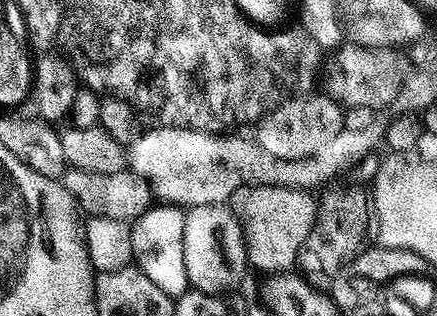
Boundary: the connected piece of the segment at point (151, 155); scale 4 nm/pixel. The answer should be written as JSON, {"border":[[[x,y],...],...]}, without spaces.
{"border":[[[377,111],[370,124],[362,129],[347,129],[339,131],[338,136],[326,143],[327,149],[319,154],[313,154],[309,159],[296,159],[287,161],[286,158],[272,156],[263,149],[261,143],[254,138],[233,137],[231,133],[214,133],[208,131],[192,130],[189,127],[163,126],[144,130],[139,139],[131,144],[126,152],[128,170],[136,177],[142,179],[149,186],[150,194],[160,202],[182,209],[198,207],[207,204],[226,204],[241,188],[258,187],[259,185],[275,185],[276,187],[299,188],[301,190],[314,189],[335,175],[350,170],[365,156],[374,154],[384,142],[387,126],[392,119],[392,114],[387,111]]]}

